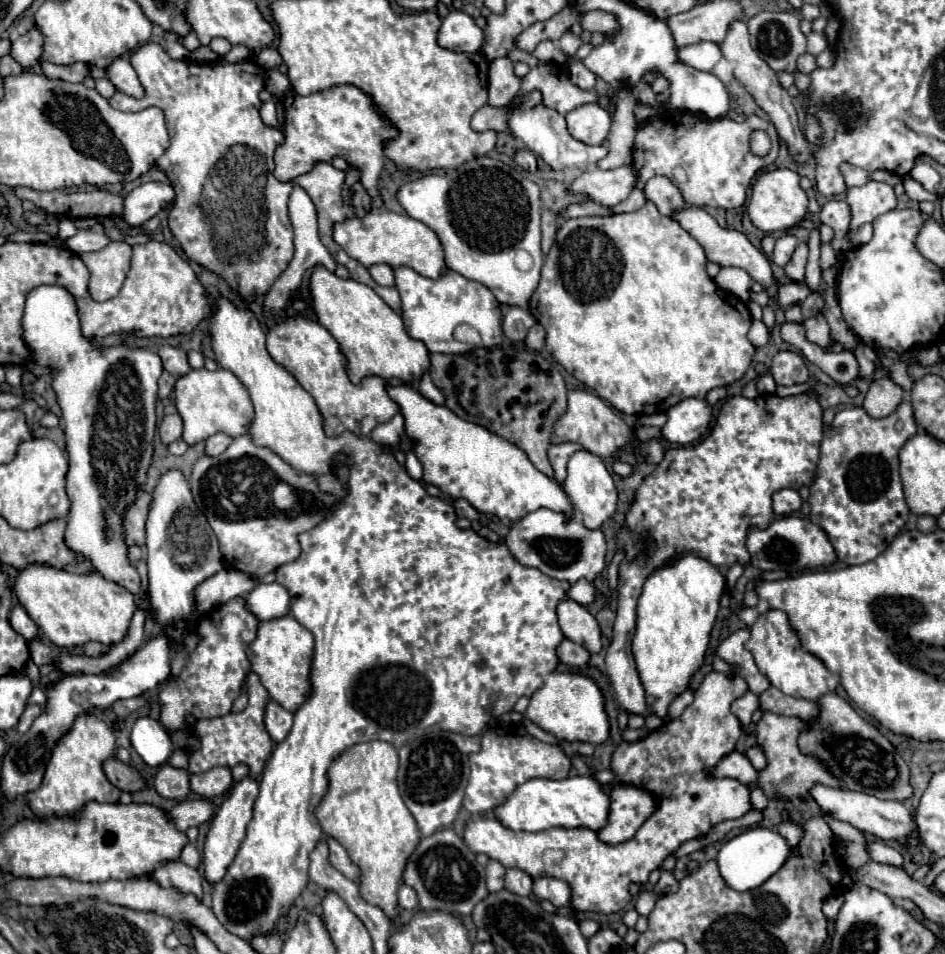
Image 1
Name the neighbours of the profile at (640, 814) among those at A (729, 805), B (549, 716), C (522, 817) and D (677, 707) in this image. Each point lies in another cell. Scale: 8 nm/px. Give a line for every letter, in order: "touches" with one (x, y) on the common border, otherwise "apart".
A: touches (642, 822)
B: apart
C: touches (608, 812)
D: apart

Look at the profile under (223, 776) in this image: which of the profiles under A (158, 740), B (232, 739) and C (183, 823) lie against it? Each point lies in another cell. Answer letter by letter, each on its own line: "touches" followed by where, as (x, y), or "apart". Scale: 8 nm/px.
A: apart
B: touches (210, 769)
C: touches (205, 797)

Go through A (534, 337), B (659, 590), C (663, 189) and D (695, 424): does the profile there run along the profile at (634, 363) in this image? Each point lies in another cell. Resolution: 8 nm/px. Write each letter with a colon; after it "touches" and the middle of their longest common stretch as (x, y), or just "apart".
A: touches (546, 333)
B: apart
C: touches (658, 209)
D: touches (684, 399)

